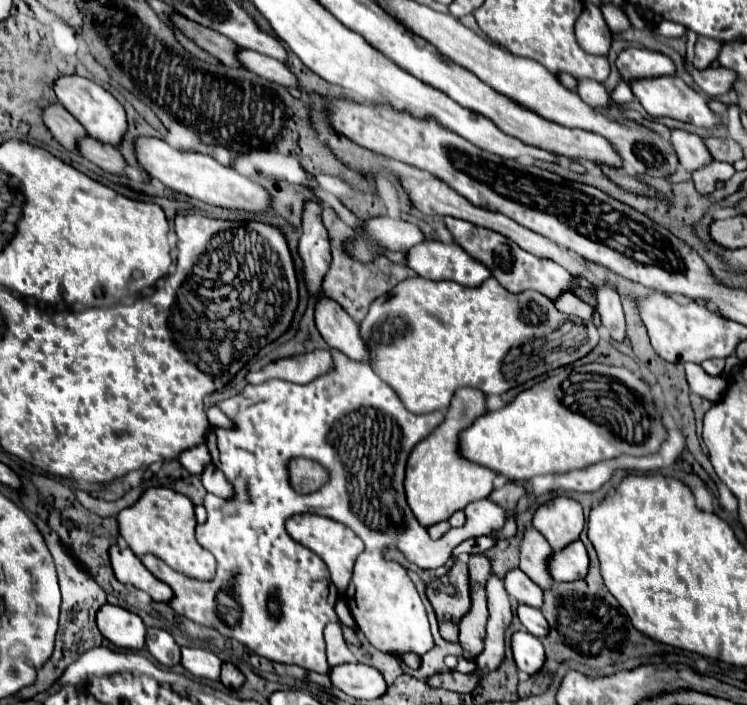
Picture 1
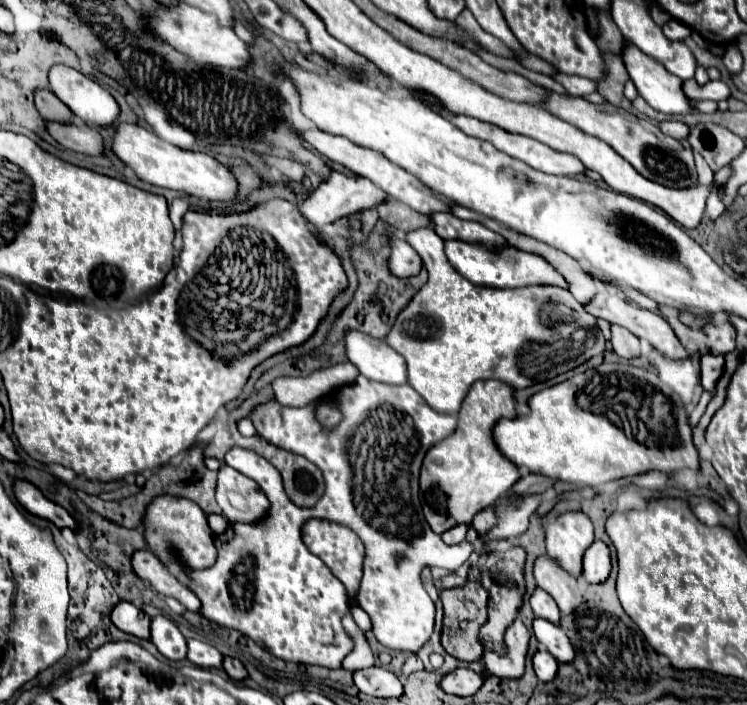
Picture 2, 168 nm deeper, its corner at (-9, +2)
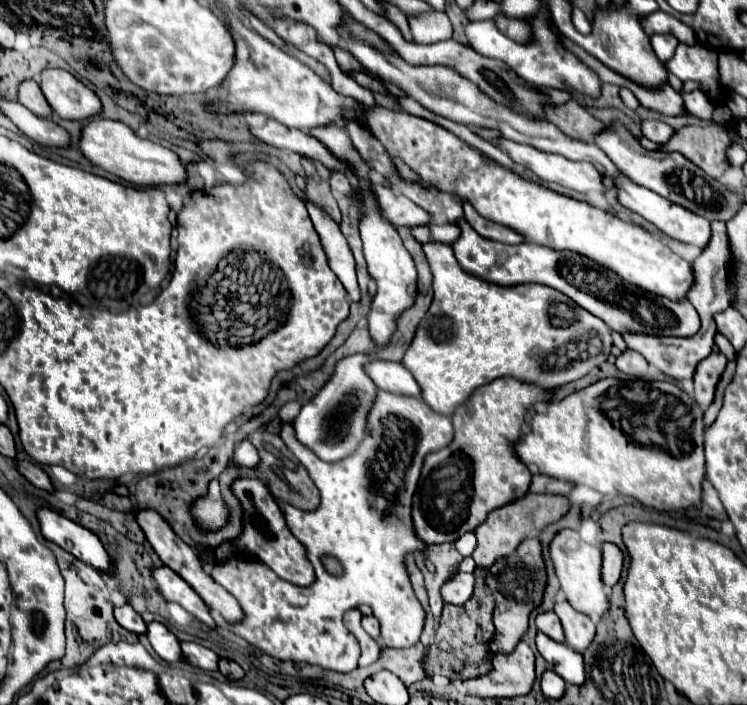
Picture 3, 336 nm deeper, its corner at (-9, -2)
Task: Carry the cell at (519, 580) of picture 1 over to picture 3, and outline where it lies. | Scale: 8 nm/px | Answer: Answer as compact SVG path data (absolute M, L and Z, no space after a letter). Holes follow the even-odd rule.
M548 611L548 613L540 613L536 617L536 627L540 633L548 635L550 639L558 641L558 643L564 643L564 633L562 633L562 625L560 625L560 619L554 611Z

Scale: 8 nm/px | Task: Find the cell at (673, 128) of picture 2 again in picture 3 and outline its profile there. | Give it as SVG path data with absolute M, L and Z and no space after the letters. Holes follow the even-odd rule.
M642 121L642 135L646 139L650 139L652 143L662 145L664 141L668 141L672 137L674 129L662 121Z

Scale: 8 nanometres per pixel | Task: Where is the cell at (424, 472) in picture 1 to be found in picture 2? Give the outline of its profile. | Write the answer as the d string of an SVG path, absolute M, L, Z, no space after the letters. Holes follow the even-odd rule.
M494 379L476 381L468 393L476 393L476 397L466 397L460 409L460 415L466 415L466 431L464 425L456 427L450 437L428 449L420 471L422 511L434 533L444 533L460 523L468 525L476 513L508 493L520 477L516 465L502 457L492 441L494 423L502 417L516 417L510 385Z

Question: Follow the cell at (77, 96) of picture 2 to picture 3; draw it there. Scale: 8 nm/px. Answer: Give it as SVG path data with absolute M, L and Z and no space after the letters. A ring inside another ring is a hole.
M64 69L42 71L40 89L52 111L62 119L82 121L96 117L102 109L96 93Z

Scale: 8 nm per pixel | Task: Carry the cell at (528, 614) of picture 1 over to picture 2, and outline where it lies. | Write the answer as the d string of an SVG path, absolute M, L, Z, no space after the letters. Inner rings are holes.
M536 617L534 619L534 635L558 661L568 663L574 659L574 647L568 641L566 633L560 629L560 625Z

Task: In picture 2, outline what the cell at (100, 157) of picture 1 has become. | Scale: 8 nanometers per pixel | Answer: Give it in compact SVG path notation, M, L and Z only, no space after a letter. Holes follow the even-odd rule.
M46 123L50 135L64 145L66 149L84 153L84 155L104 155L104 139L98 129L80 123L80 125L60 125L60 123Z

